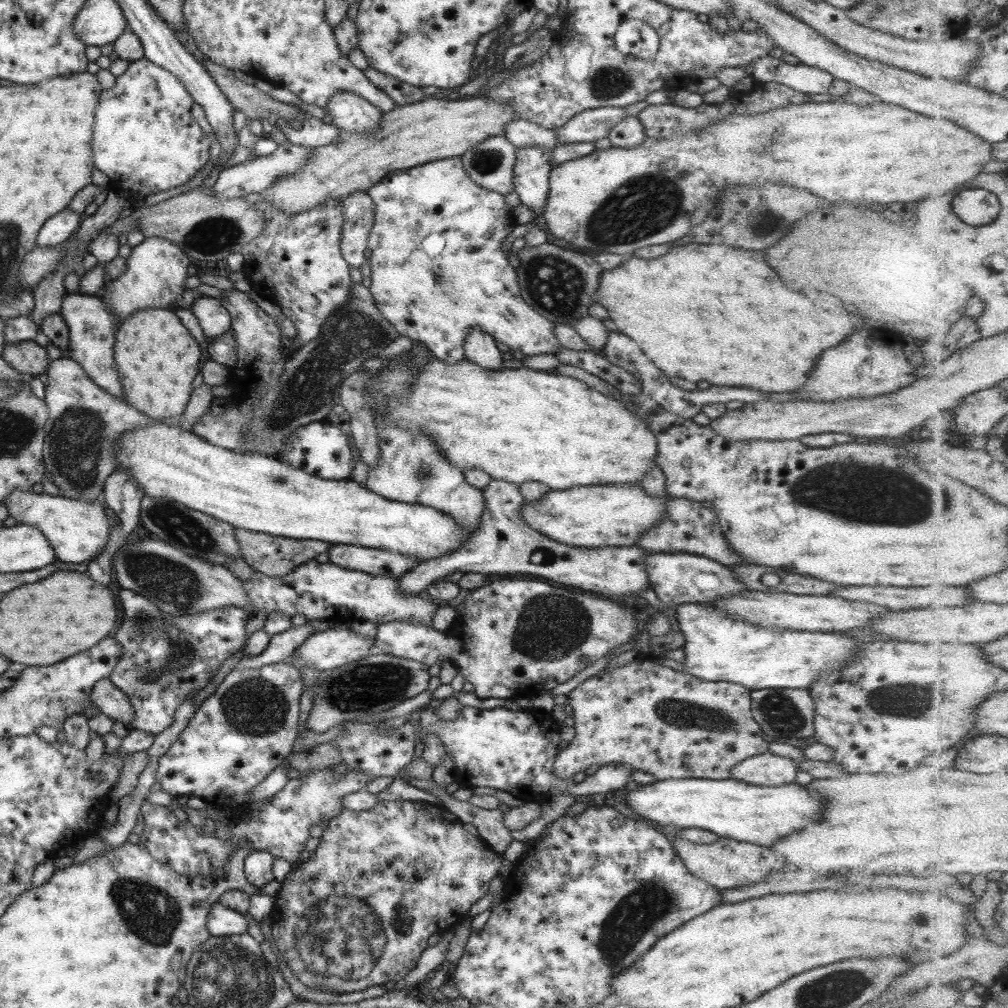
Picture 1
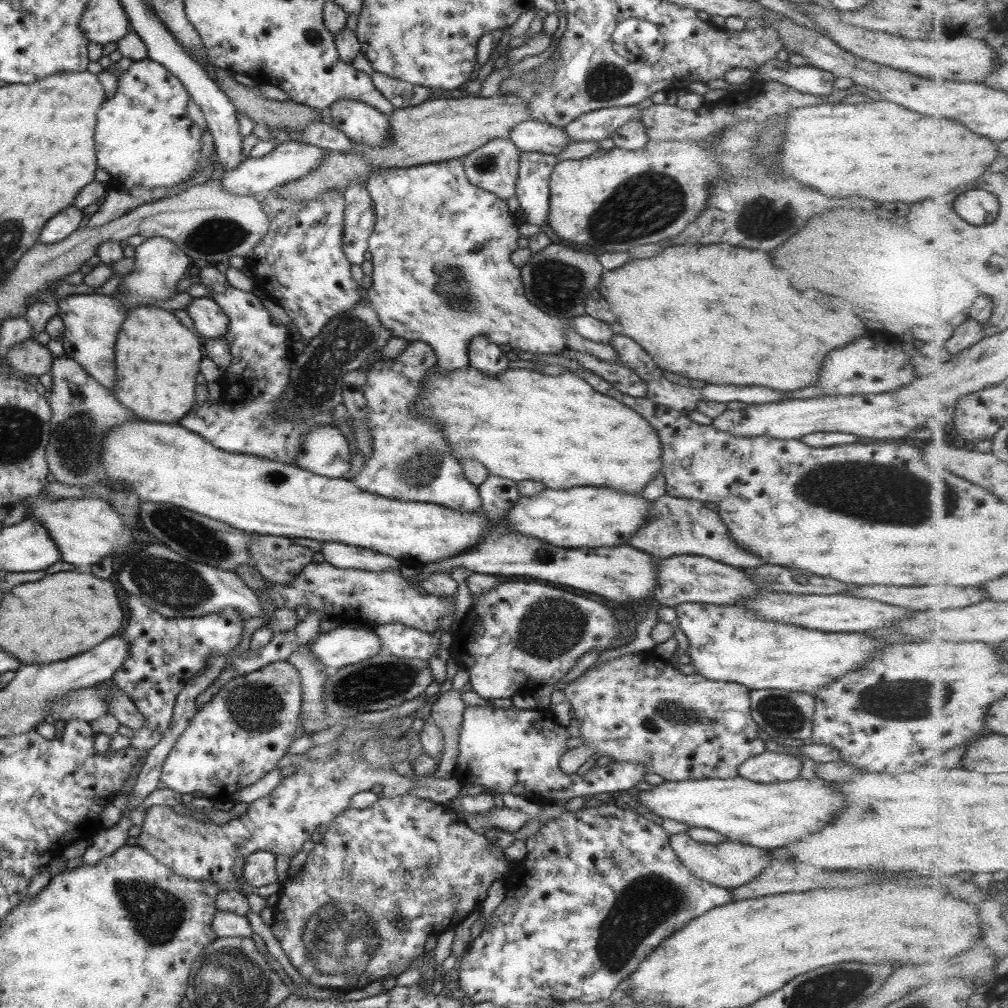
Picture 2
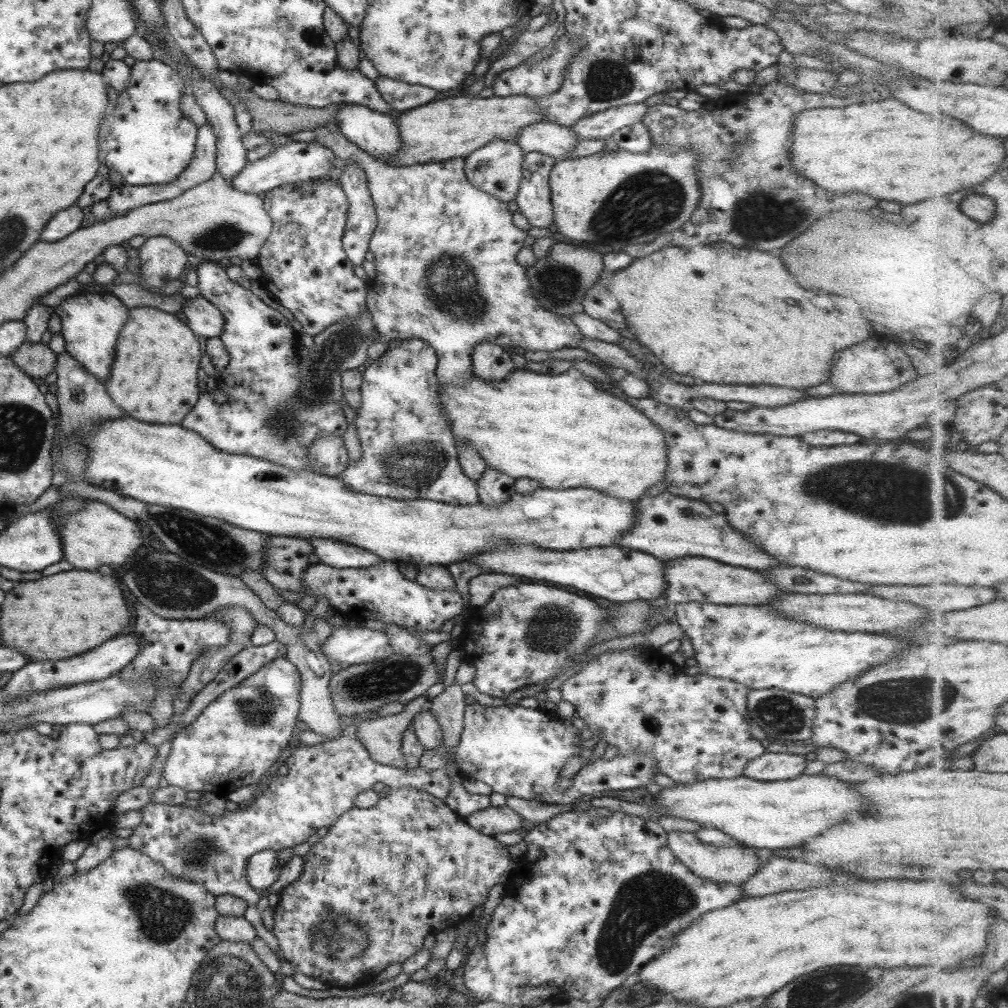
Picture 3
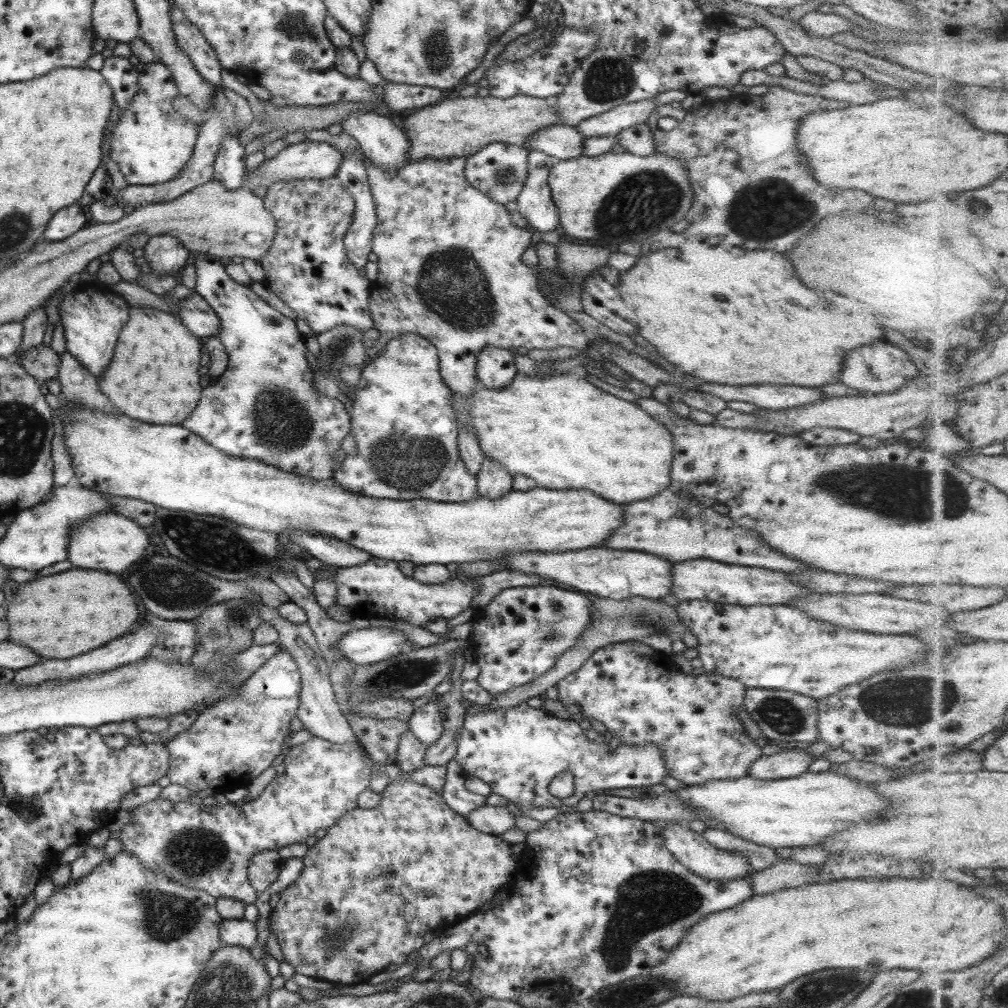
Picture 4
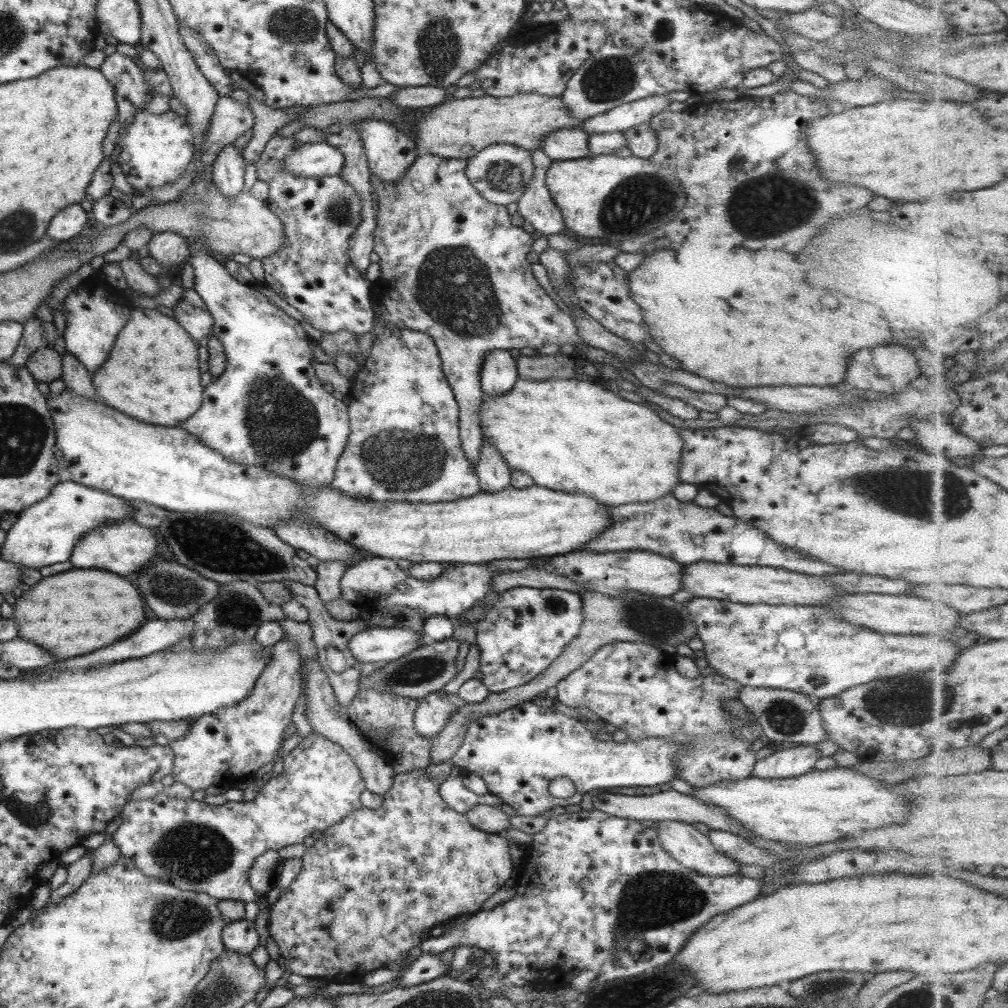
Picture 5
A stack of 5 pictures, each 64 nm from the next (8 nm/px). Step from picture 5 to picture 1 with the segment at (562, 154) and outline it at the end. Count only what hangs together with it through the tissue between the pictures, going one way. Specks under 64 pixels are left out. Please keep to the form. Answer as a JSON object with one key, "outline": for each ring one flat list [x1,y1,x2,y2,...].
{"outline":[[513,119,505,124,503,136,515,149,521,148,547,148,550,151,558,145,556,131,541,128,523,119]]}

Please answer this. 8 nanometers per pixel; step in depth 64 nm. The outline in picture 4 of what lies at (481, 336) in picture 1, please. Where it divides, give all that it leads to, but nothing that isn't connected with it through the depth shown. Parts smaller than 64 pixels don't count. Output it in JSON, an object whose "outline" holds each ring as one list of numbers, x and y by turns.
{"outline":[[483,347,475,355,474,377,489,390,502,389,515,376,516,368,508,349]]}

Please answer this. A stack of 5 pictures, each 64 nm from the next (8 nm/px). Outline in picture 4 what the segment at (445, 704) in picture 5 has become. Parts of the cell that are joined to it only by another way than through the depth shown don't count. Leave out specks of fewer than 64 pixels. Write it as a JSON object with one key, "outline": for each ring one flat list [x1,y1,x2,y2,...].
{"outline":[[431,693,428,703,420,706,417,710,413,710,408,724,408,730,411,731,419,742,431,745,442,735,442,724,440,712,436,705,438,695]]}

